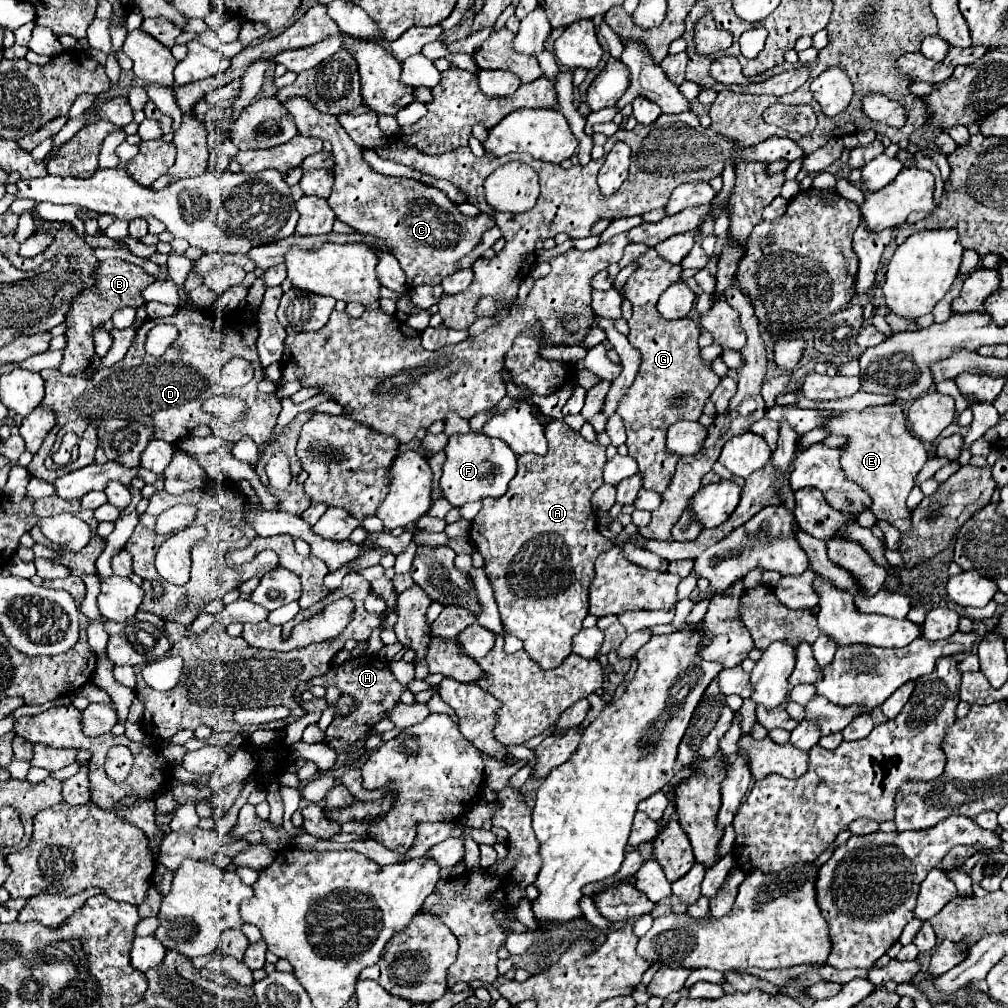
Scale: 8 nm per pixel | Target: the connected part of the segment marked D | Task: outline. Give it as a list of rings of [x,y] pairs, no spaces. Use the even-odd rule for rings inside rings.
[[[183,306],[173,316],[147,320],[139,328],[137,338],[127,350],[125,358],[109,368],[99,368],[101,358],[93,356],[91,366],[89,366],[89,370],[97,368],[93,374],[87,374],[85,370],[77,376],[65,376],[59,370],[43,370],[41,378],[45,382],[45,398],[41,404],[55,412],[57,422],[47,434],[47,438],[43,440],[41,450],[33,456],[33,462],[27,466],[27,470],[35,478],[41,478],[45,482],[55,482],[61,474],[93,464],[95,450],[97,450],[97,426],[105,418],[127,418],[127,420],[137,420],[141,424],[153,426],[155,428],[153,438],[165,440],[165,442],[177,442],[179,438],[191,434],[191,430],[197,428],[199,424],[211,426],[215,436],[221,440],[237,442],[243,436],[251,436],[257,444],[267,442],[269,436],[273,434],[273,426],[277,424],[281,404],[275,398],[275,394],[257,394],[257,388],[255,388],[263,380],[263,370],[261,370],[257,348],[255,348],[257,330],[259,330],[259,324],[255,318],[243,318],[243,314],[227,314],[221,308],[217,310],[217,328],[215,328],[215,314],[191,310]],[[157,324],[173,324],[179,330],[179,338],[175,346],[171,346],[163,356],[153,360],[153,356],[145,354],[143,342],[145,342],[147,332]],[[177,348],[181,350],[181,354],[177,354]],[[233,356],[241,356],[249,360],[251,366],[255,368],[255,376],[245,388],[225,388],[225,386],[219,386],[215,380],[215,376],[219,376],[219,370]],[[215,395],[239,396],[247,406],[247,416],[241,422],[227,426],[219,422],[213,414],[203,412],[201,408],[203,402]],[[77,418],[83,418],[89,424],[85,430],[85,440],[81,440],[77,462],[67,464],[61,470],[45,470],[45,458],[51,454],[57,432],[61,430],[63,424]]]

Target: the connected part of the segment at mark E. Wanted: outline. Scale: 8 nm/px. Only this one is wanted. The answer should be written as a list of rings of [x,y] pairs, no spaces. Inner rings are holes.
[[[897,402],[883,406],[867,406],[865,410],[849,410],[831,414],[819,426],[829,434],[841,434],[847,442],[841,446],[841,468],[851,482],[857,482],[871,498],[871,512],[879,520],[887,520],[901,532],[911,530],[911,512],[905,502],[913,488],[913,480],[927,462],[927,450],[919,438],[907,432],[907,422]]]

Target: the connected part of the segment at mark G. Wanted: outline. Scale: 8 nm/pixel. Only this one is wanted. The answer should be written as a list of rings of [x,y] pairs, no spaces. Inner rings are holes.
[[[649,248],[641,258],[637,258],[639,262],[639,268],[629,276],[629,280],[625,282],[623,286],[623,296],[631,300],[633,304],[633,316],[629,318],[629,342],[631,346],[635,346],[639,352],[641,352],[641,366],[637,370],[637,376],[633,380],[633,384],[629,386],[627,394],[621,398],[621,404],[617,408],[617,414],[623,418],[623,424],[625,424],[625,430],[627,430],[627,448],[629,448],[629,456],[637,460],[639,464],[639,472],[643,474],[643,488],[647,490],[655,490],[655,492],[663,492],[665,486],[669,484],[673,472],[675,472],[675,464],[679,460],[679,456],[675,454],[669,454],[667,448],[665,448],[665,434],[667,434],[667,428],[673,424],[673,422],[679,422],[679,420],[699,420],[701,416],[701,410],[707,402],[707,398],[711,396],[711,392],[715,390],[715,386],[719,384],[719,376],[711,370],[711,362],[705,362],[701,360],[699,356],[699,346],[697,346],[697,338],[699,338],[699,328],[697,324],[691,320],[691,318],[681,318],[681,320],[665,320],[661,316],[657,316],[657,300],[661,296],[663,290],[667,290],[671,284],[679,282],[679,276],[681,276],[681,266],[673,266],[671,262],[665,262],[655,248]],[[677,394],[687,394],[687,402],[685,406],[673,406],[671,400],[673,396]]]

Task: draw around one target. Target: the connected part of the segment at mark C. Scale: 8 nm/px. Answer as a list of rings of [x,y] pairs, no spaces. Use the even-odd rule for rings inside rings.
[[[289,98],[283,106],[293,116],[301,134],[329,140],[335,150],[335,186],[327,200],[335,212],[335,218],[361,234],[381,238],[381,242],[393,250],[393,256],[407,276],[409,288],[439,284],[445,276],[457,272],[457,262],[481,244],[483,232],[495,226],[495,218],[491,214],[481,212],[477,216],[465,216],[457,212],[447,194],[437,188],[429,188],[409,178],[385,176],[369,168],[361,156],[361,148],[349,138],[337,118],[331,114],[321,114],[307,98]]]

